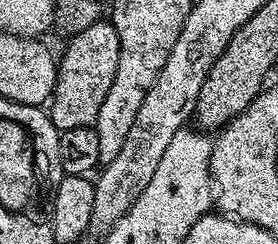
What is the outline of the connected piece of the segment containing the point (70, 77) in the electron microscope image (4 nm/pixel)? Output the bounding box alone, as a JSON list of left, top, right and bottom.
[47,19,119,133]

